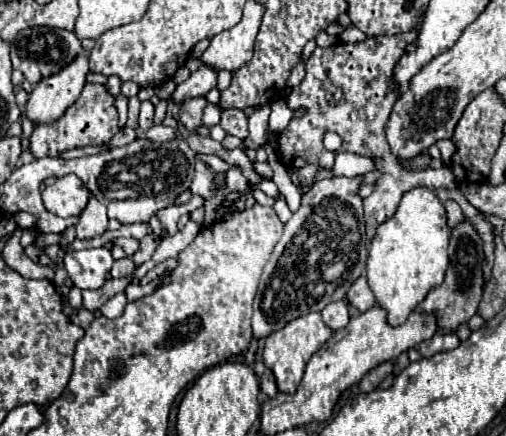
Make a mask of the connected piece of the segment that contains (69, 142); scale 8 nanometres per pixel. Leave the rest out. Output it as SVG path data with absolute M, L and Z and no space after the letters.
M87 84L83 88L81 96L75 100L75 104L69 106L59 120L47 122L47 124L35 124L35 130L29 138L29 142L31 142L31 152L35 158L59 156L61 152L71 150L71 148L107 144L117 130L119 130L119 126L117 126L115 96L111 96L107 86L103 86L103 84Z

